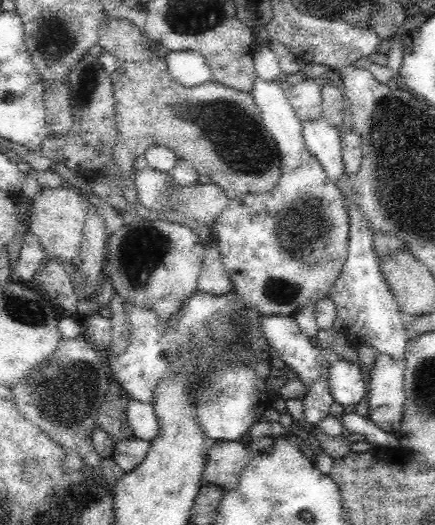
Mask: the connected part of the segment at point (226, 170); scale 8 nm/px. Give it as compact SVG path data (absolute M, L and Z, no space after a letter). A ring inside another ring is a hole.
M105 17L97 45L105 51L105 57L117 60L119 78L113 83L114 110L118 141L114 145L113 162L118 165L118 177L132 175L133 162L151 146L172 149L178 159L189 160L201 175L209 175L211 183L219 185L229 199L245 197L249 193L269 193L275 189L281 177L279 148L263 125L259 108L250 92L238 91L216 82L201 83L196 87L184 87L176 83L167 69L167 62L155 52L152 44L143 41L143 33L127 19Z

